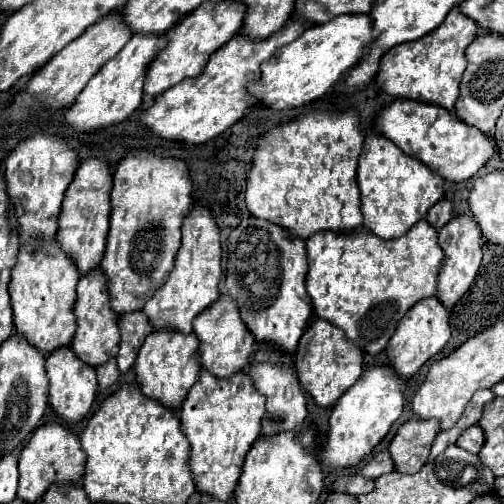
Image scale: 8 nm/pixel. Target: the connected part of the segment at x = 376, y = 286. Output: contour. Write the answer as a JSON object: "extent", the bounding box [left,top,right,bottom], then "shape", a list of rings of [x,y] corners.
{"extent":[306,218,444,354],"shape":[[[426,218],[416,222],[404,236],[394,240],[382,240],[366,226],[350,230],[350,234],[314,234],[314,238],[306,242],[306,250],[310,264],[306,276],[306,290],[312,298],[316,316],[342,328],[346,338],[368,354],[382,352],[392,338],[400,318],[422,298],[436,294],[438,270],[444,258],[444,252],[438,246],[438,232]]]}

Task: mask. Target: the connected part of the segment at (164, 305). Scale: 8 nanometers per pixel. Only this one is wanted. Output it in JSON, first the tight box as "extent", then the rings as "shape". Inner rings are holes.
{"extent":[142,202,222,332],"shape":[[[196,202],[182,224],[182,246],[178,250],[174,268],[162,288],[146,302],[142,312],[148,316],[156,330],[174,328],[180,332],[192,332],[192,320],[204,308],[218,300],[218,284],[222,278],[222,246],[220,226],[204,202]]]}

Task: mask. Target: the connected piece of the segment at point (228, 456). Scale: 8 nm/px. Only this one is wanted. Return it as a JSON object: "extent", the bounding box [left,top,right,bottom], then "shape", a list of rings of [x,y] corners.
{"extent":[180,370,264,500],"shape":[[[208,370],[200,372],[198,382],[190,388],[182,402],[180,422],[190,442],[190,468],[196,488],[218,500],[228,500],[240,478],[244,458],[260,436],[260,420],[264,414],[264,398],[254,390],[254,382],[244,372],[230,378],[212,376]]]}

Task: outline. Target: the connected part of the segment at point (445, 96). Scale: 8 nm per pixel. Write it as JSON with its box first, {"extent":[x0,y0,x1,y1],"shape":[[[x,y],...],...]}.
{"extent":[376,6,478,110],"shape":[[[454,6],[446,20],[426,36],[414,40],[414,42],[404,42],[394,48],[390,48],[382,60],[380,60],[380,70],[376,76],[376,84],[398,98],[410,98],[418,102],[432,102],[438,106],[444,106],[448,110],[454,108],[454,102],[460,96],[460,78],[462,72],[466,70],[466,48],[468,44],[476,38],[478,24],[464,16],[458,6]]]}

